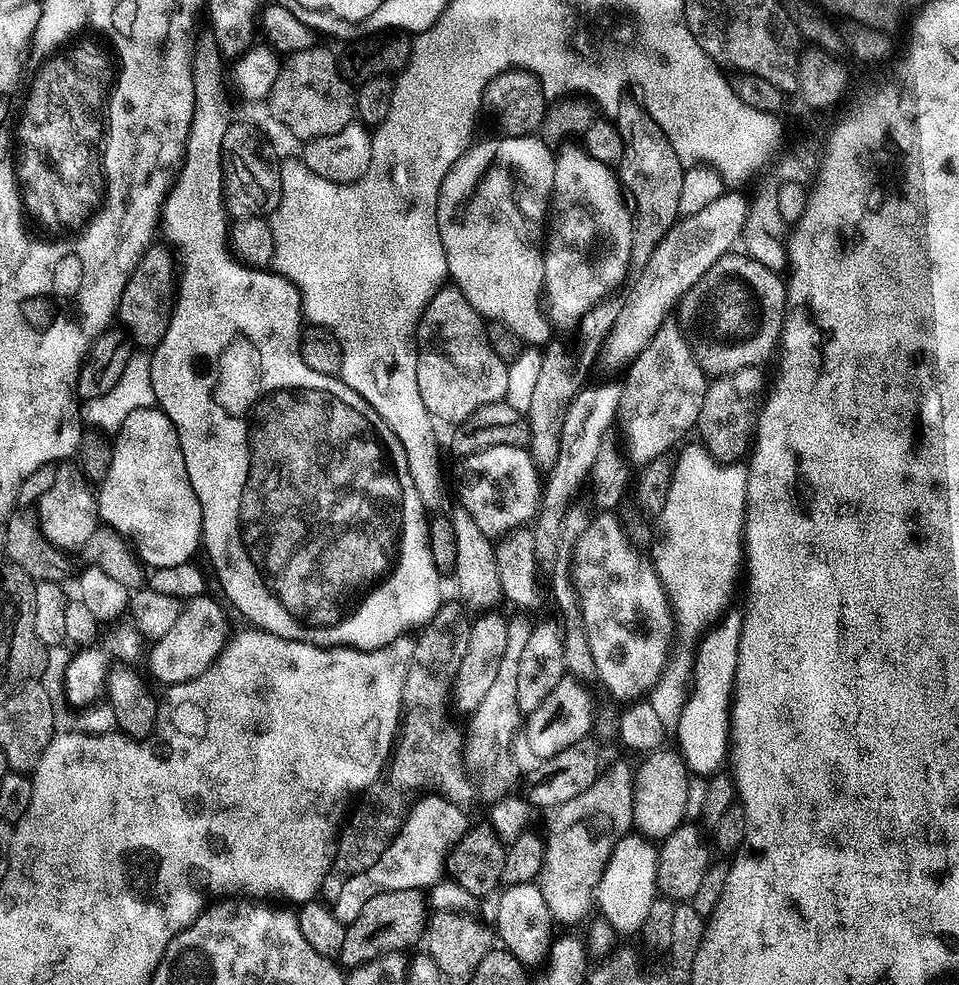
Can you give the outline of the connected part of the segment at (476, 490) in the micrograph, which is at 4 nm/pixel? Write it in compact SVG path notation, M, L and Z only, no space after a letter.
M490 446L463 457L462 464L459 503L470 510L470 518L478 522L482 534L503 538L537 519L542 505L542 472L532 461L527 447Z

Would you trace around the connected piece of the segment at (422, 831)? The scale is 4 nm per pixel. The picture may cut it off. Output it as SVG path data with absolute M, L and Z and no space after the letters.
M424 794L412 805L400 831L389 848L380 853L378 862L362 874L354 874L342 886L334 901L334 911L342 923L348 925L358 918L358 913L370 898L390 890L427 890L445 875L445 860L453 845L457 844L470 827L465 809L454 806L439 794Z

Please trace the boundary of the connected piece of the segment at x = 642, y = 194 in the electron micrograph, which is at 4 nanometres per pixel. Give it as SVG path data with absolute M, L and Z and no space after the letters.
M638 102L628 103L621 103L614 117L614 123L621 134L624 147L622 158L618 163L621 189L626 193L637 217L639 215L679 217L685 161L680 160L678 154L674 154L674 146L670 146L658 122L654 122Z

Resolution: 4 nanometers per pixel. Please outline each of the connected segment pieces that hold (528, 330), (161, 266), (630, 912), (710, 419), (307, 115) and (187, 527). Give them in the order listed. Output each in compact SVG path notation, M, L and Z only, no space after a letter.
M532 134L505 135L500 139L504 140L473 143L448 172L438 194L438 234L442 234L451 283L466 294L470 306L485 321L504 323L525 345L544 346L554 336L542 297L546 221L554 190L556 157L549 145Z
M150 246L142 254L138 266L134 266L134 274L130 274L126 282L126 290L122 290L122 298L116 307L118 324L119 320L121 324L119 327L126 333L129 341L140 350L151 350L160 345L172 317L174 258L167 247L156 247Z
M625 834L616 840L595 893L594 904L598 910L600 907L600 912L604 915L601 916L603 923L617 930L643 929L646 914L650 914L650 906L658 898L656 875L660 853L657 845L643 834L632 835Z
M760 366L739 368L709 379L706 398L702 398L702 410L698 414L696 428L699 439L717 459L736 462L749 451L756 434L756 423L766 395L765 369Z
M313 46L295 52L280 65L278 78L270 90L266 107L272 116L300 142L338 134L342 126L353 123L356 115L356 94L353 85L342 71L341 61L328 48Z
M158 407L134 410L122 422L111 441L112 461L110 474L99 481L96 509L100 512L100 524L127 539L137 556L149 569L178 566L191 561L202 544L204 527L202 526L202 506L190 478L186 474L186 462L182 458L182 446L174 430L174 422Z

